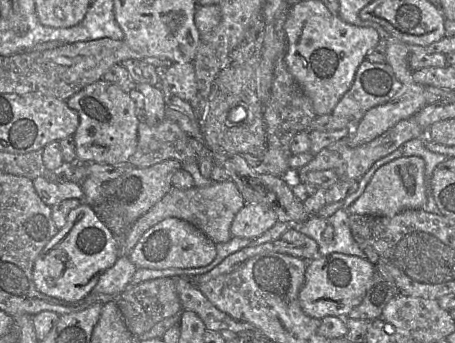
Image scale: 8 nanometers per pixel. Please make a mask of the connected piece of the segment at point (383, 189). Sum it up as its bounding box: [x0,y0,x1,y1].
[345,156,426,216]

